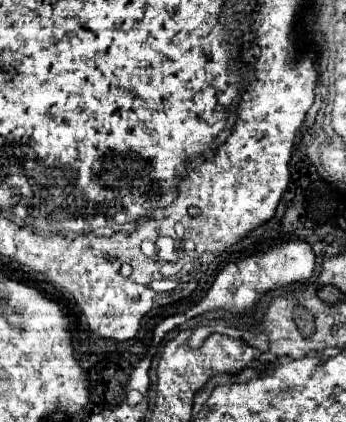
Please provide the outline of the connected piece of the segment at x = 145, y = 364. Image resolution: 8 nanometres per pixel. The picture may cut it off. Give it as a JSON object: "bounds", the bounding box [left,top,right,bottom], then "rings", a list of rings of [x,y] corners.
{"bounds":[127,361,151,391],"rings":[[[139,361],[131,373],[129,373],[129,381],[127,381],[127,389],[137,389],[137,391],[147,391],[149,389],[149,365],[151,361]]]}

